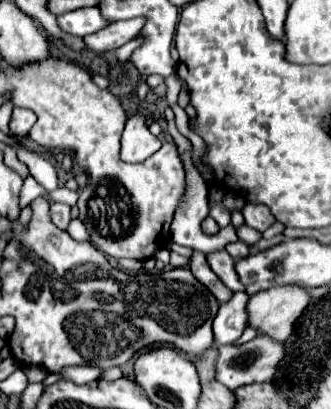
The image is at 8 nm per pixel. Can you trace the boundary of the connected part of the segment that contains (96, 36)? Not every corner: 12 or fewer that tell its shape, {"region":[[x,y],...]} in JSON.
{"region":[[146,18],[108,24],[86,36],[90,50],[102,54],[134,40]]}

